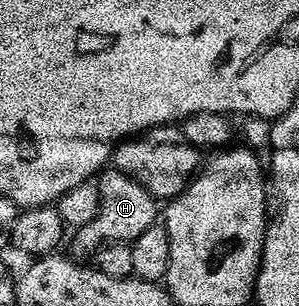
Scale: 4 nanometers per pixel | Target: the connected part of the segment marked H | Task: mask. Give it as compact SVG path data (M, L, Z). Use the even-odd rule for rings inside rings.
M112 167L106 168L96 178L95 184L97 190L101 192L101 206L95 219L91 219L91 223L87 223L72 234L74 236L74 254L72 253L72 256L77 259L96 258L97 252L104 245L131 243L135 239L139 239L139 235L143 235L143 231L147 231L159 221L158 200L150 196L139 183L135 183L133 179L123 175L123 171Z

